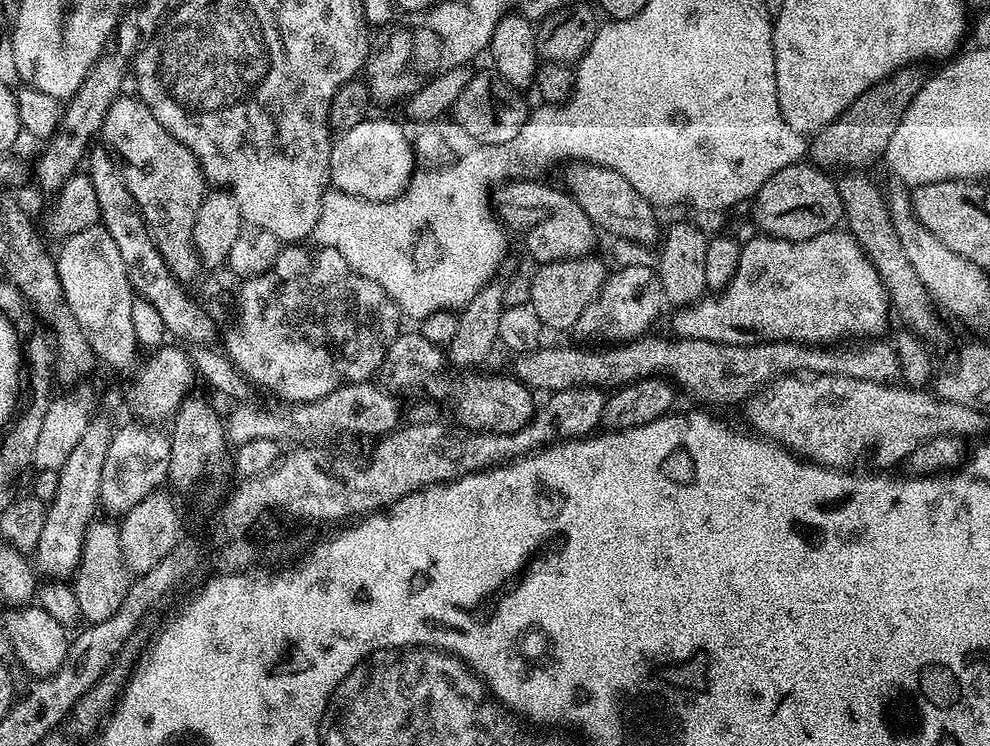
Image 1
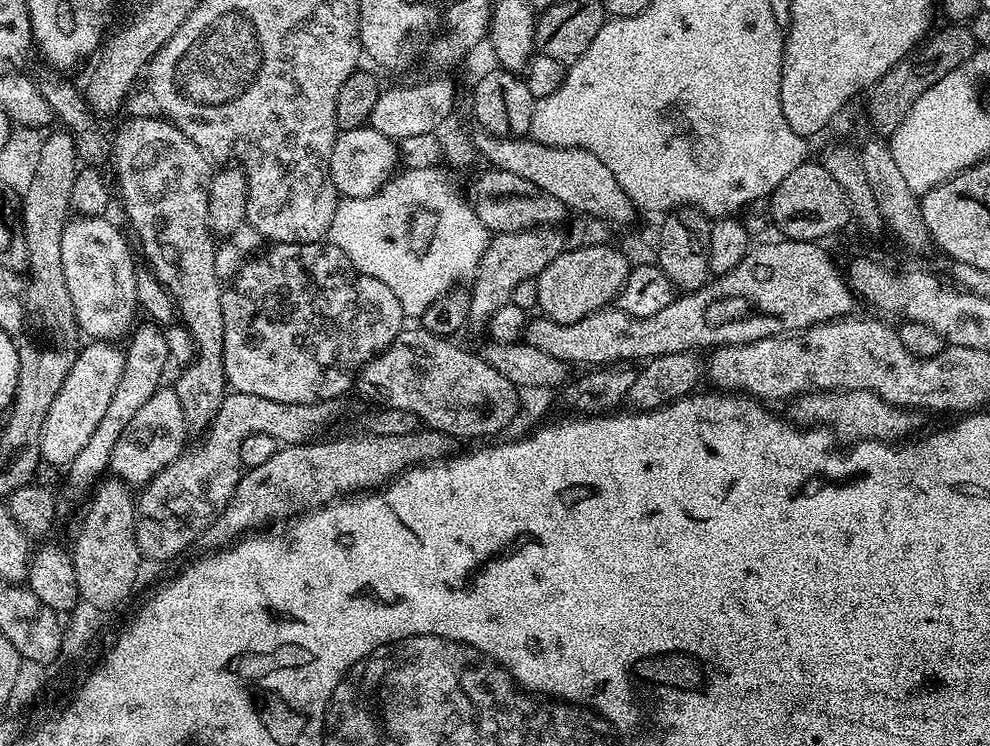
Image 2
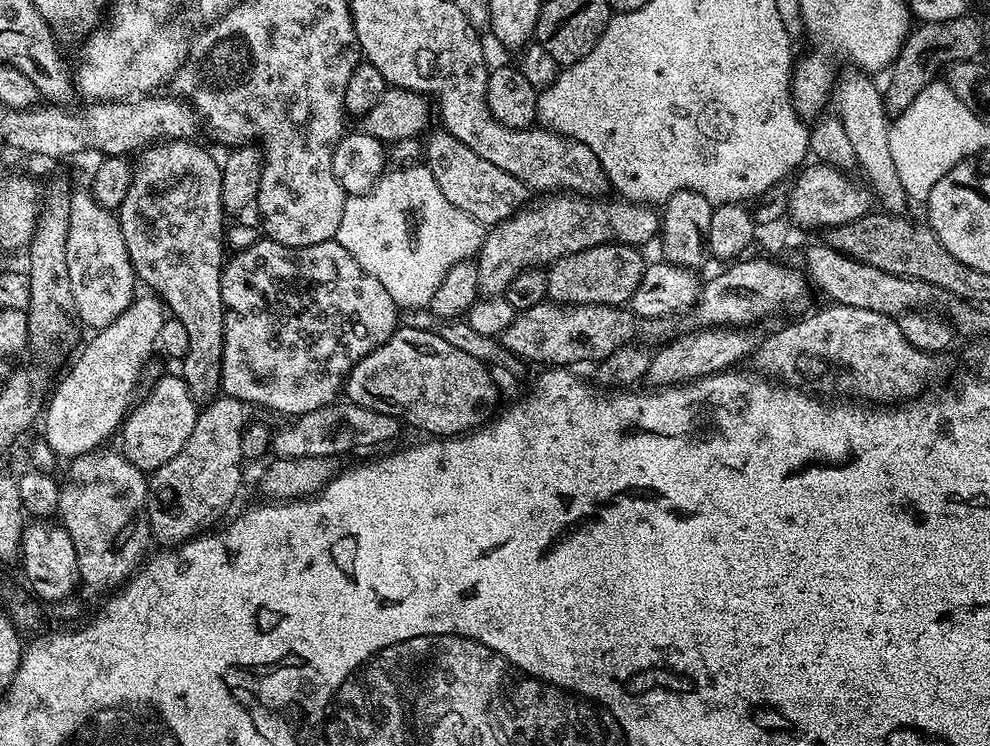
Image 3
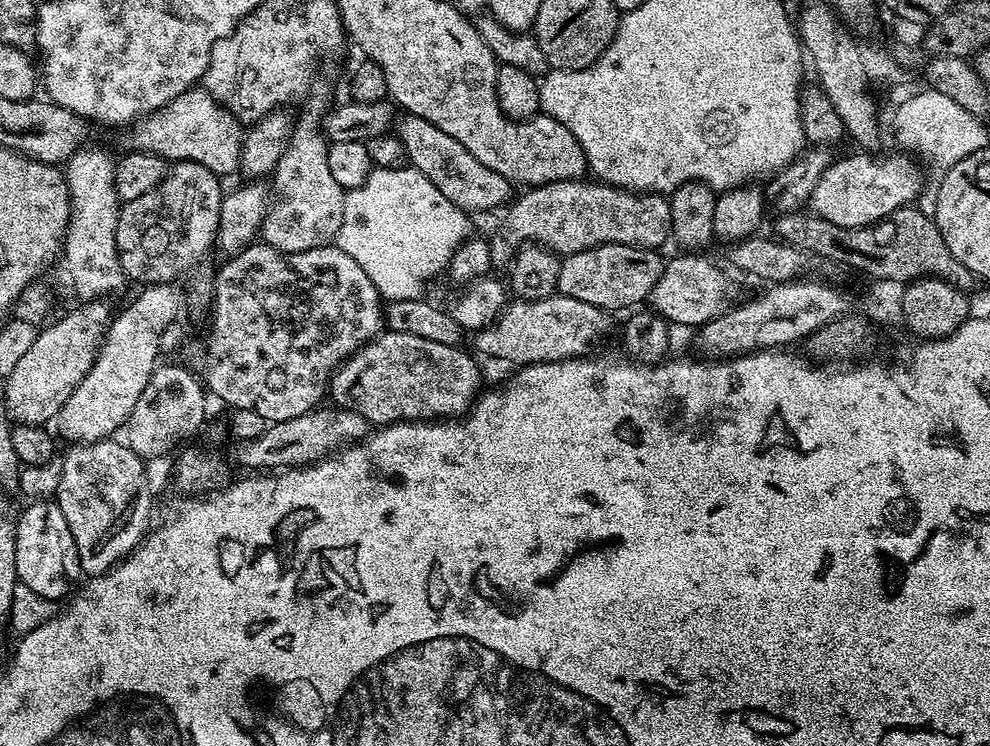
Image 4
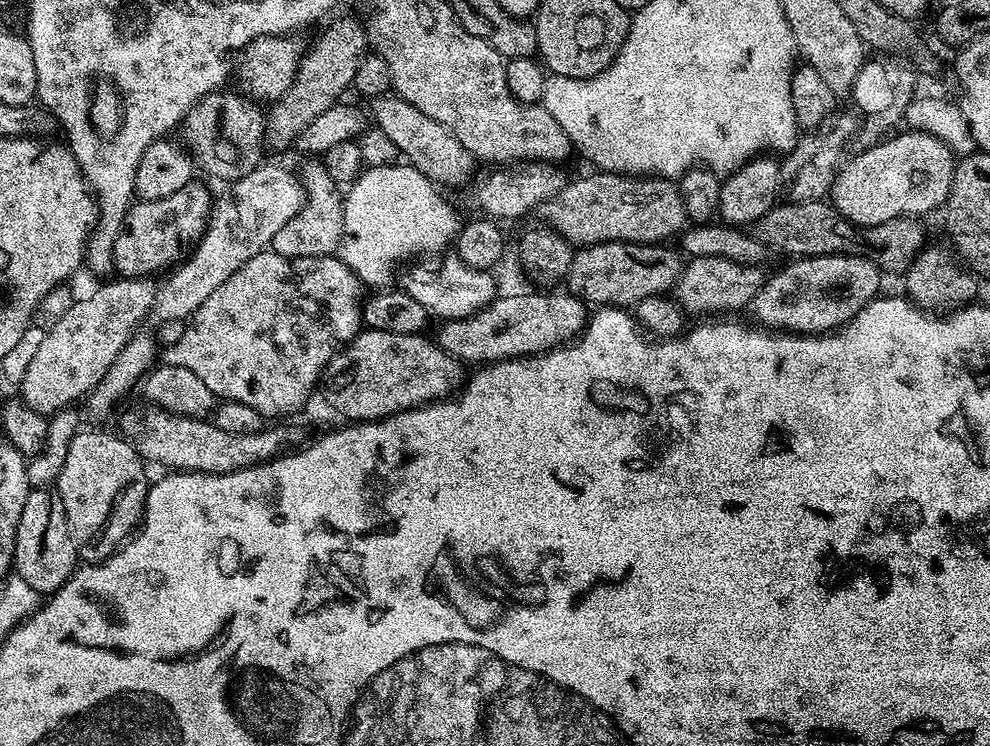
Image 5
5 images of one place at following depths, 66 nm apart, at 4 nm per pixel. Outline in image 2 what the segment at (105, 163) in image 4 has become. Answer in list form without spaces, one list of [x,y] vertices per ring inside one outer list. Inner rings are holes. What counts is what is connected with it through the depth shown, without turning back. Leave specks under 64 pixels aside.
[[[104,216],[69,219],[62,234],[62,270],[66,274],[66,290],[70,290],[70,302],[74,302],[76,326],[96,342],[119,341],[119,336],[133,327],[136,312],[138,316],[138,265],[132,261],[129,237],[125,236]]]

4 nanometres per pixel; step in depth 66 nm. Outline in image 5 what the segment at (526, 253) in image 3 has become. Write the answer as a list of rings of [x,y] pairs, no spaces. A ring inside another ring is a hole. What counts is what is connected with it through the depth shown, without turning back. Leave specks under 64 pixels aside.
[[[599,170],[591,173],[593,176],[580,176],[577,180],[572,179],[565,183],[564,187],[552,196],[545,200],[538,209],[539,219],[547,224],[550,228],[555,228],[560,235],[568,239],[569,244],[573,246],[587,246],[590,244],[608,244],[611,240],[622,240],[625,244],[664,244],[671,238],[679,237],[680,233],[684,231],[686,225],[689,223],[688,211],[684,205],[684,195],[680,193],[679,187],[673,181],[665,180],[658,176],[619,176],[617,172],[601,172]]]

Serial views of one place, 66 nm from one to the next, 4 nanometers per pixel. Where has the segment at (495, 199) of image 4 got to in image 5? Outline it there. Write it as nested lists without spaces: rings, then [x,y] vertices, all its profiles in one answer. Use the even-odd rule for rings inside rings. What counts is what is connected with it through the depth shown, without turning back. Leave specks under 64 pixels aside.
[[[395,94],[375,97],[371,104],[371,123],[394,142],[399,155],[427,180],[440,186],[449,184],[450,187],[456,188],[459,184],[467,185],[473,179],[472,171],[478,167],[477,161],[465,150],[462,142],[458,142],[458,138],[454,138],[454,134],[450,134],[446,126],[434,122],[430,114],[422,114],[418,106],[410,106],[410,102]]]

